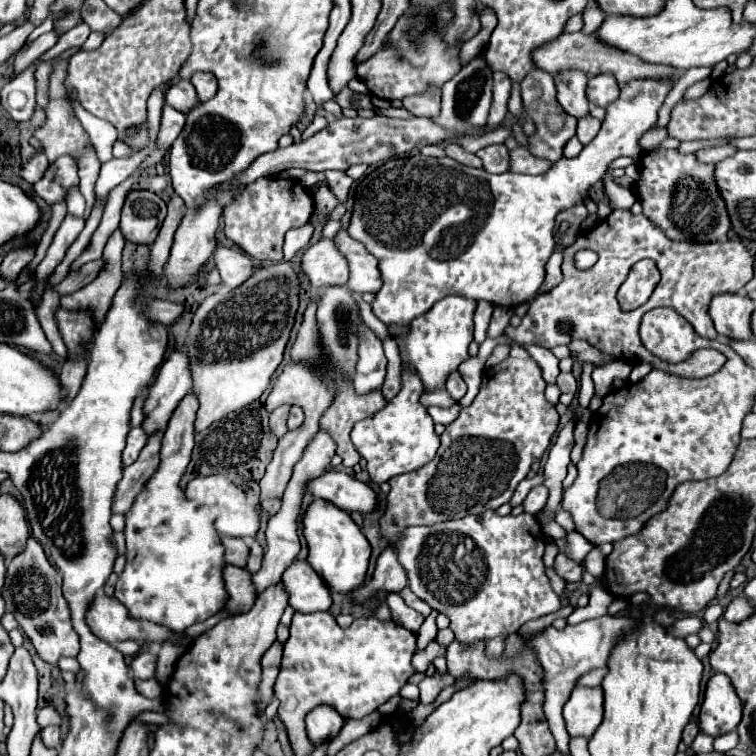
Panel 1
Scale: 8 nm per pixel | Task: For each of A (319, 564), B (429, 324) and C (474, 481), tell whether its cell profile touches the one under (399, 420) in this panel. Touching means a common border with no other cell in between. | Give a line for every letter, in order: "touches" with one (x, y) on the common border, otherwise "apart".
A: apart
B: touches (417, 373)
C: touches (420, 466)

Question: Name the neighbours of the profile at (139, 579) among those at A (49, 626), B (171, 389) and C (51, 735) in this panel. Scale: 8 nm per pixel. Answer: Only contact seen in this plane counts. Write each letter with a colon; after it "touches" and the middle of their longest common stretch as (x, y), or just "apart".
A: apart
B: touches (174, 410)
C: apart

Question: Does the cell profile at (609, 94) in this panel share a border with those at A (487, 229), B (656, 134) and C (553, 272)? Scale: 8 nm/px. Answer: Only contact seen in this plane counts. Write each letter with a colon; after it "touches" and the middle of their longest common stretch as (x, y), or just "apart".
A: touches (615, 99)
B: apart
C: apart

